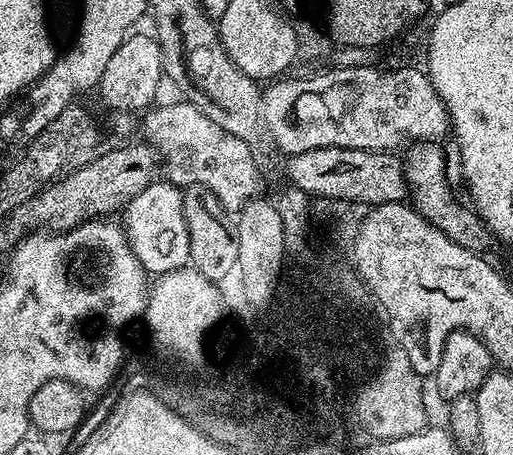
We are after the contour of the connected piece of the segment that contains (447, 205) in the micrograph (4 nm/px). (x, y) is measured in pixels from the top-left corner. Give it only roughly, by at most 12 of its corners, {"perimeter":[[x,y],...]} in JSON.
{"perimeter":[[435,141],[402,152],[410,206],[478,252],[489,232],[455,200]]}

